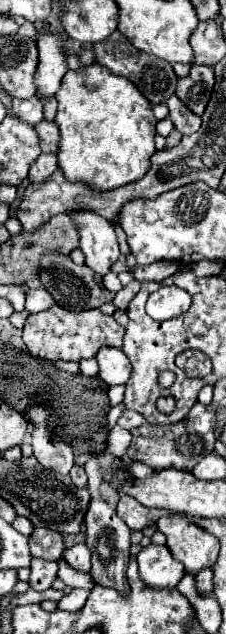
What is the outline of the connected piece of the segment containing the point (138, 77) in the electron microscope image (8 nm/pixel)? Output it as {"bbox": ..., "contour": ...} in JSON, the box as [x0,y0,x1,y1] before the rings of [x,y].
{"bbox":[93,30,177,104],"contour":[[[117,30],[111,36],[107,36],[103,42],[93,44],[93,52],[95,52],[95,62],[97,64],[105,66],[111,74],[117,74],[117,76],[123,76],[123,78],[131,80],[151,104],[167,102],[167,98],[171,94],[175,94],[177,76],[175,76],[171,64],[153,56],[153,54],[147,54],[147,52],[141,52],[141,50],[133,48],[131,42],[127,42],[127,38],[123,38],[123,34],[119,34]]]}

